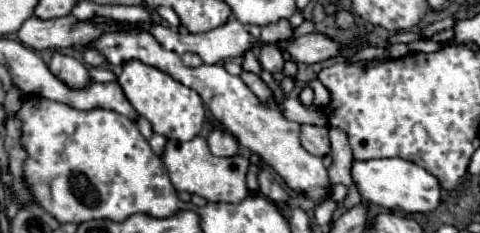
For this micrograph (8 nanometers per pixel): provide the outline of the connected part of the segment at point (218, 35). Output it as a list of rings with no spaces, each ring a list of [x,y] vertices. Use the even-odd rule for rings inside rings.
[[[231,17],[225,25],[221,25],[219,29],[213,29],[213,31],[209,31],[209,33],[197,33],[197,35],[193,35],[193,33],[175,33],[175,31],[171,31],[171,29],[167,29],[165,25],[143,25],[143,23],[139,23],[139,27],[145,27],[147,31],[151,31],[153,35],[155,35],[155,39],[165,47],[165,49],[171,49],[171,51],[175,51],[175,53],[185,53],[185,51],[193,51],[193,53],[197,53],[201,59],[203,59],[203,63],[219,63],[219,61],[229,61],[229,59],[239,59],[239,57],[243,57],[249,49],[253,49],[253,47],[263,47],[265,43],[261,41],[261,39],[257,39],[257,37],[253,37],[251,33],[247,33],[245,31],[245,27],[243,27],[243,23],[239,23],[235,17]]]

